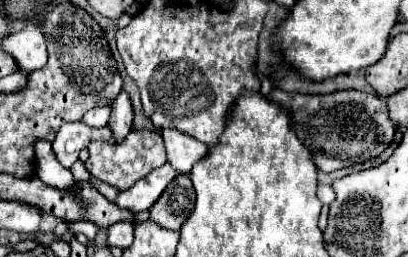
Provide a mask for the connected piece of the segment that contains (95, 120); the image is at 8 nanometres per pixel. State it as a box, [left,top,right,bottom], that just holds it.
[81,106,111,128]

